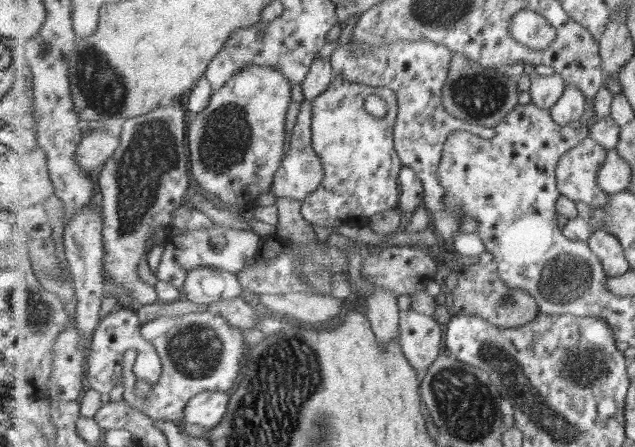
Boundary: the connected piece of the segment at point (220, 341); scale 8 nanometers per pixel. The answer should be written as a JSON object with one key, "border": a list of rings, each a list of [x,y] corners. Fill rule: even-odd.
{"border":[[[215,309],[183,316],[161,317],[142,327],[145,342],[151,342],[158,348],[163,362],[163,372],[157,384],[154,384],[148,396],[135,393],[137,376],[134,367],[139,349],[133,348],[125,355],[123,375],[123,399],[135,410],[144,411],[154,420],[162,419],[183,422],[190,399],[204,391],[227,392],[239,381],[241,359],[247,357],[247,346],[241,329],[233,327],[230,321],[216,313]]]}

